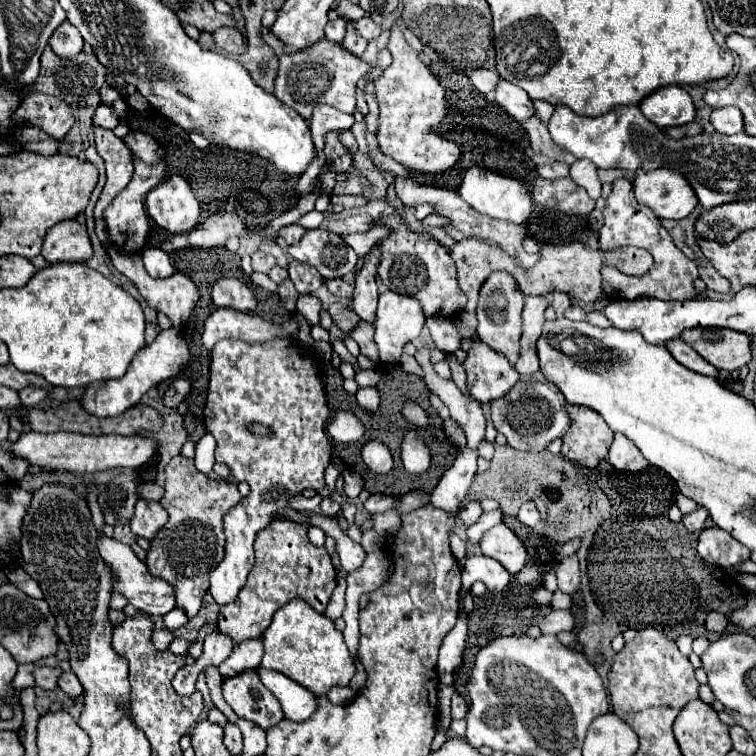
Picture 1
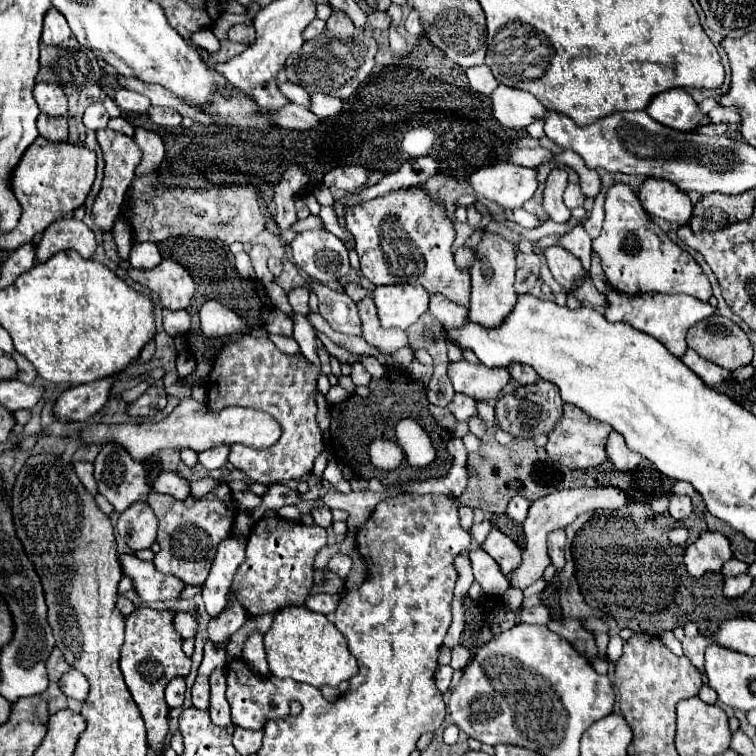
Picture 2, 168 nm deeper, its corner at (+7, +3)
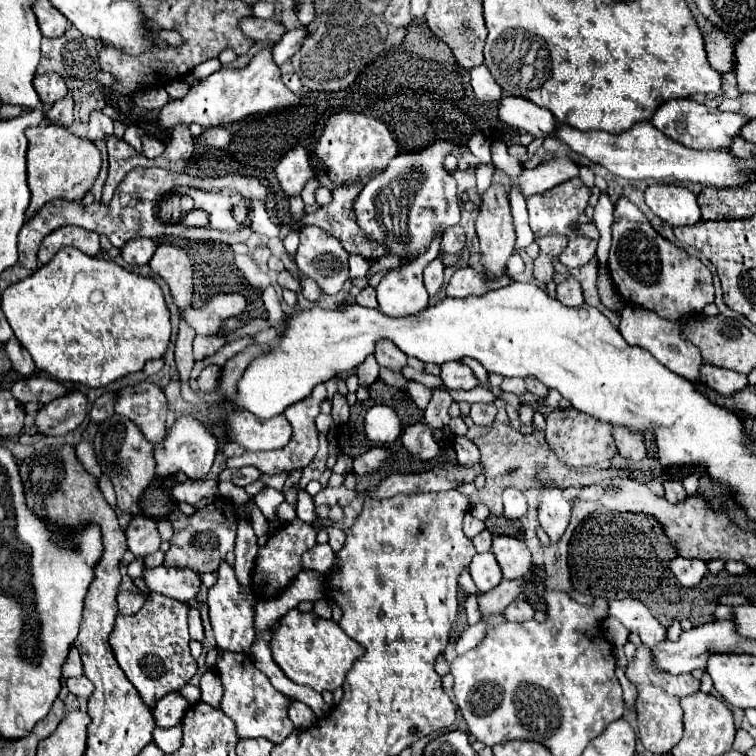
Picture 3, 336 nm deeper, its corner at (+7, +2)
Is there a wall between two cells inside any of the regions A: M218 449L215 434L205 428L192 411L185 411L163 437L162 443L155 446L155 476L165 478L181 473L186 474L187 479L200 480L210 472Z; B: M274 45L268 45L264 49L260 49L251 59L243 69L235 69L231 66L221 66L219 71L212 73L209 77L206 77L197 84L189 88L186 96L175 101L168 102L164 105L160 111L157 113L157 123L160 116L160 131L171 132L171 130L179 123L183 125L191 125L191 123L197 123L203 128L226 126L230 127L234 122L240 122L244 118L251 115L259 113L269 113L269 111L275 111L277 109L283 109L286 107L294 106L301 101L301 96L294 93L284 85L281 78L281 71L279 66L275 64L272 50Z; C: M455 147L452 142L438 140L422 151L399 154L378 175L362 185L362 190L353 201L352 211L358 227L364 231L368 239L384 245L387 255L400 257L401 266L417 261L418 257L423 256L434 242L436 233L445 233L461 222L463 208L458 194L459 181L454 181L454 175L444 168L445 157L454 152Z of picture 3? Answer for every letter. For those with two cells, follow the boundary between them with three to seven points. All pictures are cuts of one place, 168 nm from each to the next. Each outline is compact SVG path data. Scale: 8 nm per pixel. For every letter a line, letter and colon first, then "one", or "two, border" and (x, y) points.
A: one
B: one
C: one

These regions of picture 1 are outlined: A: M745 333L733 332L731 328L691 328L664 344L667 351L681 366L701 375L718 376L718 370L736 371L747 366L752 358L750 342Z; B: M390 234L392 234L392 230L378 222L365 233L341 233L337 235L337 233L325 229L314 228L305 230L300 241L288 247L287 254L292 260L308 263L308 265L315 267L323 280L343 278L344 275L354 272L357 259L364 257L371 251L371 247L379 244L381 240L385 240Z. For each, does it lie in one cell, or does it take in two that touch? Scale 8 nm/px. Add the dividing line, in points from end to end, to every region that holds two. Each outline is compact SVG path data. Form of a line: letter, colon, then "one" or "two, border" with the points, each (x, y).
A: two, border (679, 336), (698, 354), (717, 370)
B: two, border (340, 234), (350, 246), (359, 257)

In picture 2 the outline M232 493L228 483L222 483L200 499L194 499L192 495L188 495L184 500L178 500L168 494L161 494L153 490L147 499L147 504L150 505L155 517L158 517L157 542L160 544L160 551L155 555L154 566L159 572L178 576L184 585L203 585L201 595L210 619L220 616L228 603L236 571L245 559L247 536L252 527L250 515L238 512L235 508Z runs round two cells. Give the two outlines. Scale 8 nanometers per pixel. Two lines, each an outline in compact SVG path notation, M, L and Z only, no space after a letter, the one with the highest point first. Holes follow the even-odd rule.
M222 483L200 499L194 499L192 495L188 495L184 500L178 500L168 494L151 491L147 504L150 505L155 517L158 517L157 542L160 544L160 551L156 553L153 563L159 572L178 576L184 585L203 585L206 582L218 545L233 534L233 525L238 511L234 506L232 493L228 483Z
M239 511L233 525L233 534L218 545L208 579L201 591L210 619L220 616L228 603L236 571L245 559L245 546L251 527L250 515Z

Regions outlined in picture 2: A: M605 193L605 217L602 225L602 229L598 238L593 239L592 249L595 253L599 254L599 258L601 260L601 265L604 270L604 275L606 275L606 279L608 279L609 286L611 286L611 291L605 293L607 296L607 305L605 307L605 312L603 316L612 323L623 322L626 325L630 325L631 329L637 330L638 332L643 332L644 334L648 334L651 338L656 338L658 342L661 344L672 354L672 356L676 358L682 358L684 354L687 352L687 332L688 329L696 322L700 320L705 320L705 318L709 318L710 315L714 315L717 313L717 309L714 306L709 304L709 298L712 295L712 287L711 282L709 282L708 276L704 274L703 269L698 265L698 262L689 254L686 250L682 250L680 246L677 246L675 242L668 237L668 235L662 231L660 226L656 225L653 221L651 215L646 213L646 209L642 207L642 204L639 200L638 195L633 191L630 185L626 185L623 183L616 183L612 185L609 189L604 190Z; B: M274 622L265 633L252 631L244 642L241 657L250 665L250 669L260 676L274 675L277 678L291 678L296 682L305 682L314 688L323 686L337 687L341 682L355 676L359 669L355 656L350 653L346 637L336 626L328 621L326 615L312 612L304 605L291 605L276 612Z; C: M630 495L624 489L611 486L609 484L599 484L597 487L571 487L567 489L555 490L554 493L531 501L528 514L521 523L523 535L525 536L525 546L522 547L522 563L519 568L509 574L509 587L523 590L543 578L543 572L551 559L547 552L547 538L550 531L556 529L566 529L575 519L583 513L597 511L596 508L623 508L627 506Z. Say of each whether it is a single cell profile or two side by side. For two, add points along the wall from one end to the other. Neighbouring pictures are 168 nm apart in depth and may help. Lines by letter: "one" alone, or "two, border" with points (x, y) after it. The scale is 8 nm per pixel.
A: two, border (611, 289), (629, 294), (682, 292), (707, 302)
B: two, border (264, 633), (265, 660), (271, 674)
C: one

